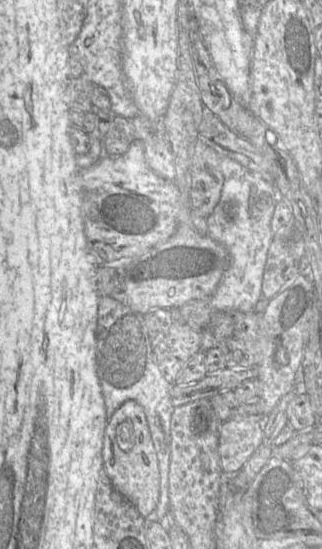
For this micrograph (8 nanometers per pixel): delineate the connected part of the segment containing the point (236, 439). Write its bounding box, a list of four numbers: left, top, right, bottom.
[218,415,266,476]

